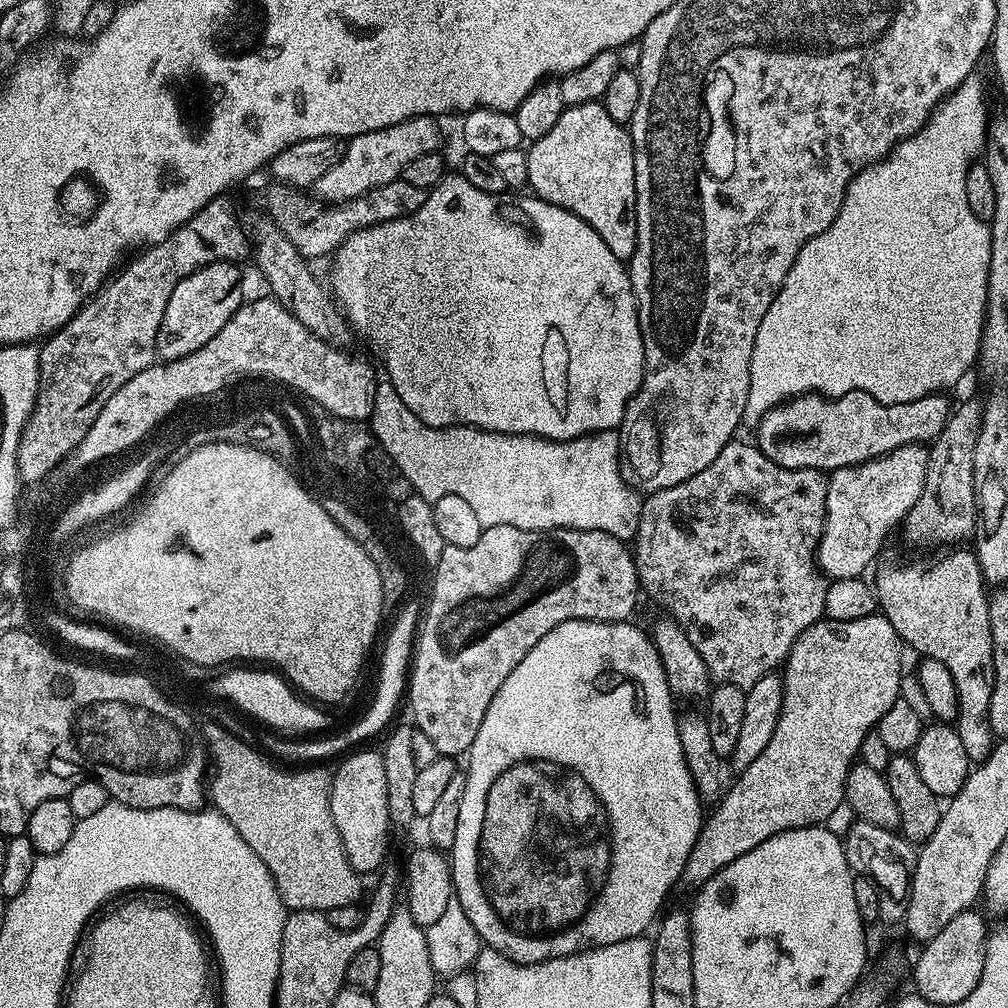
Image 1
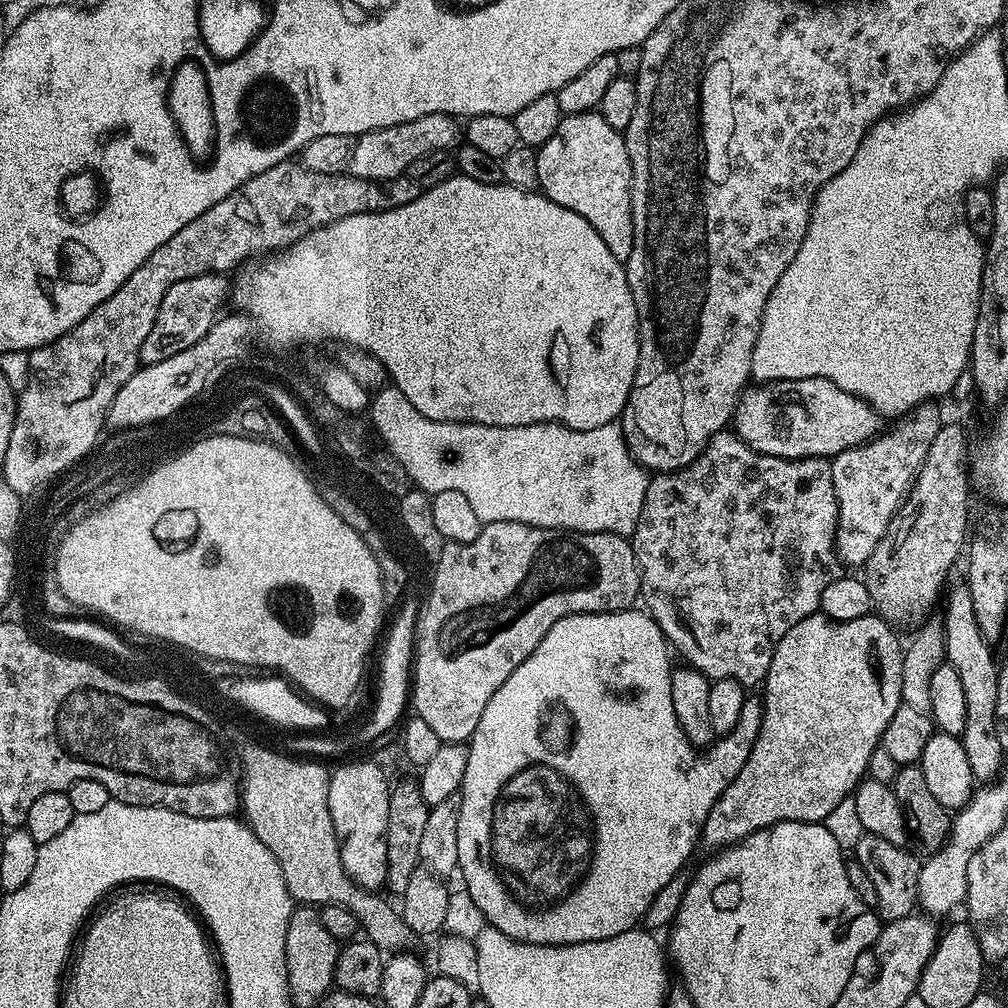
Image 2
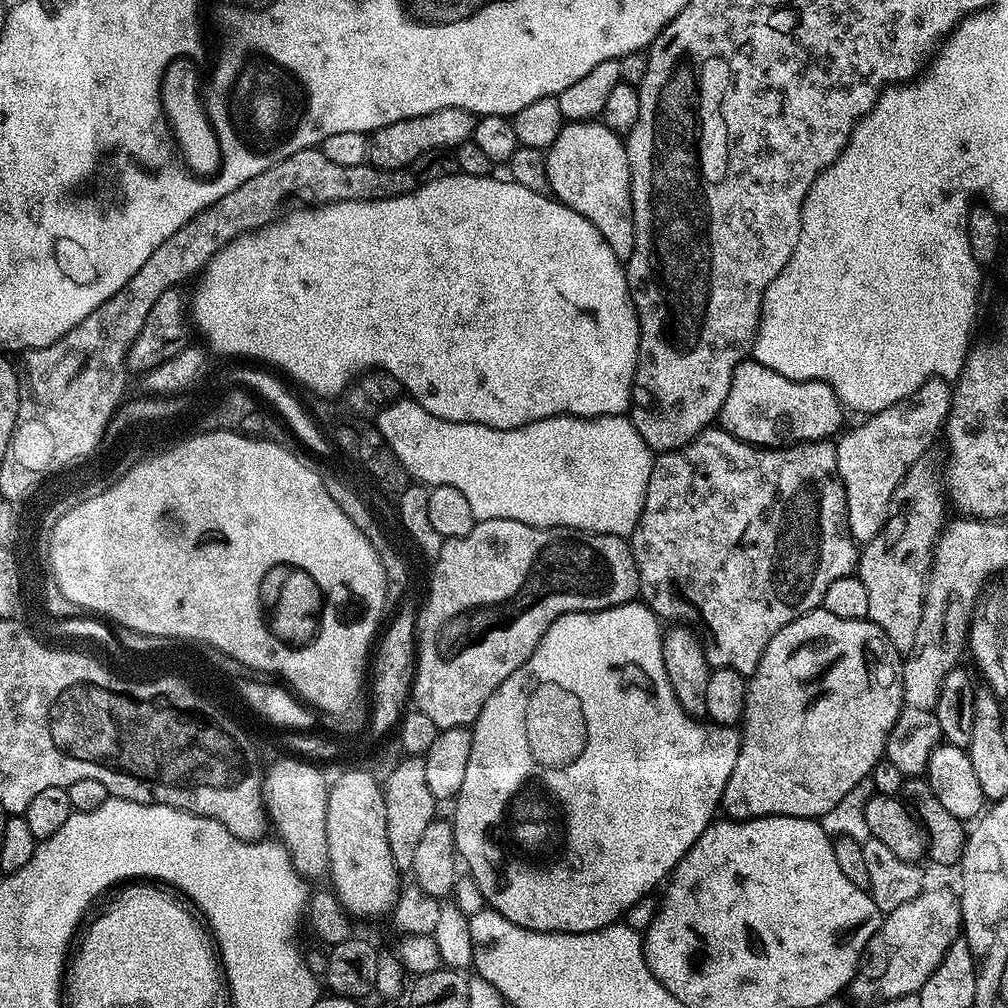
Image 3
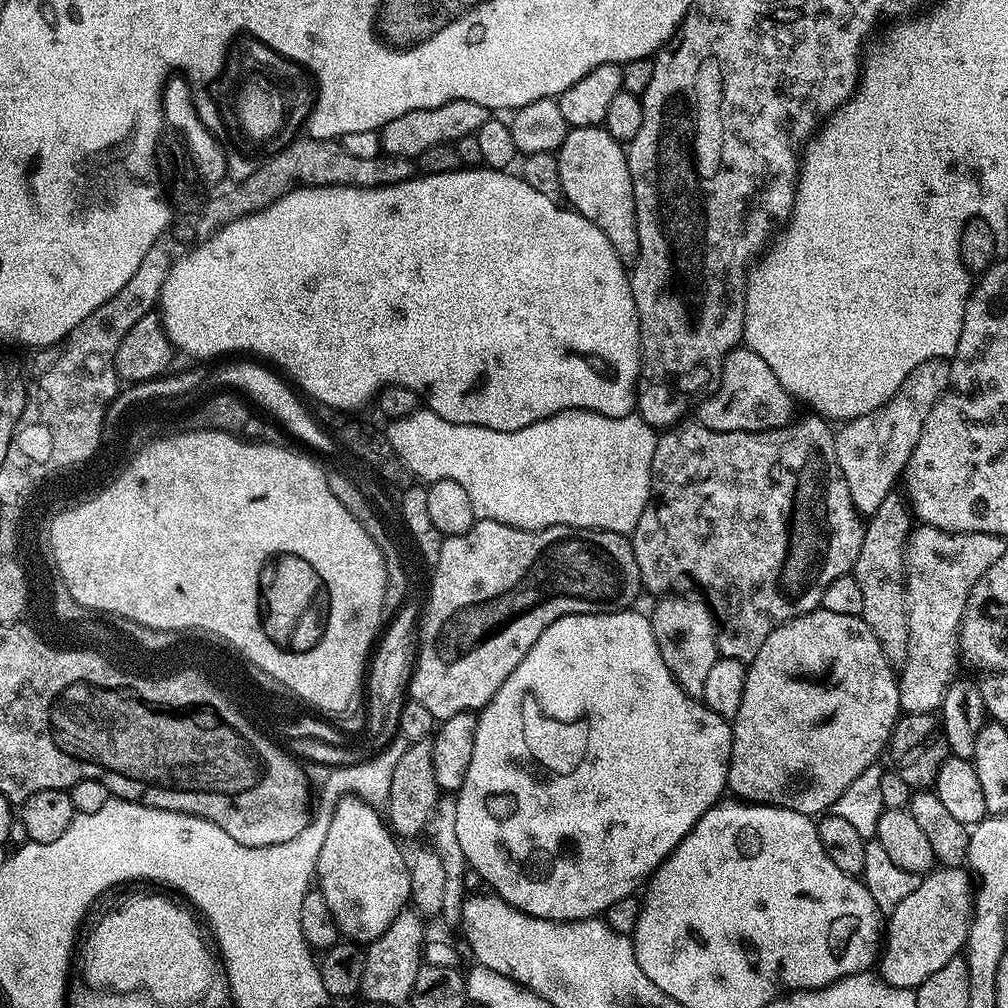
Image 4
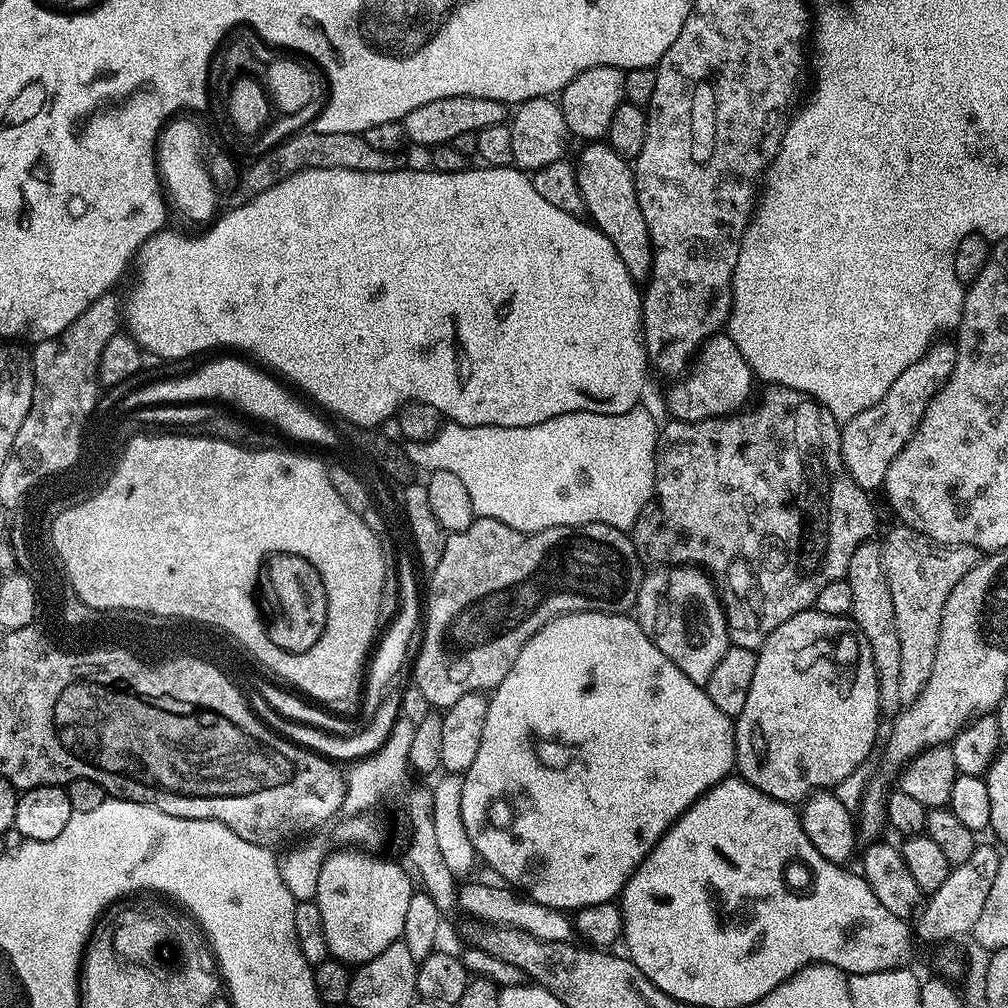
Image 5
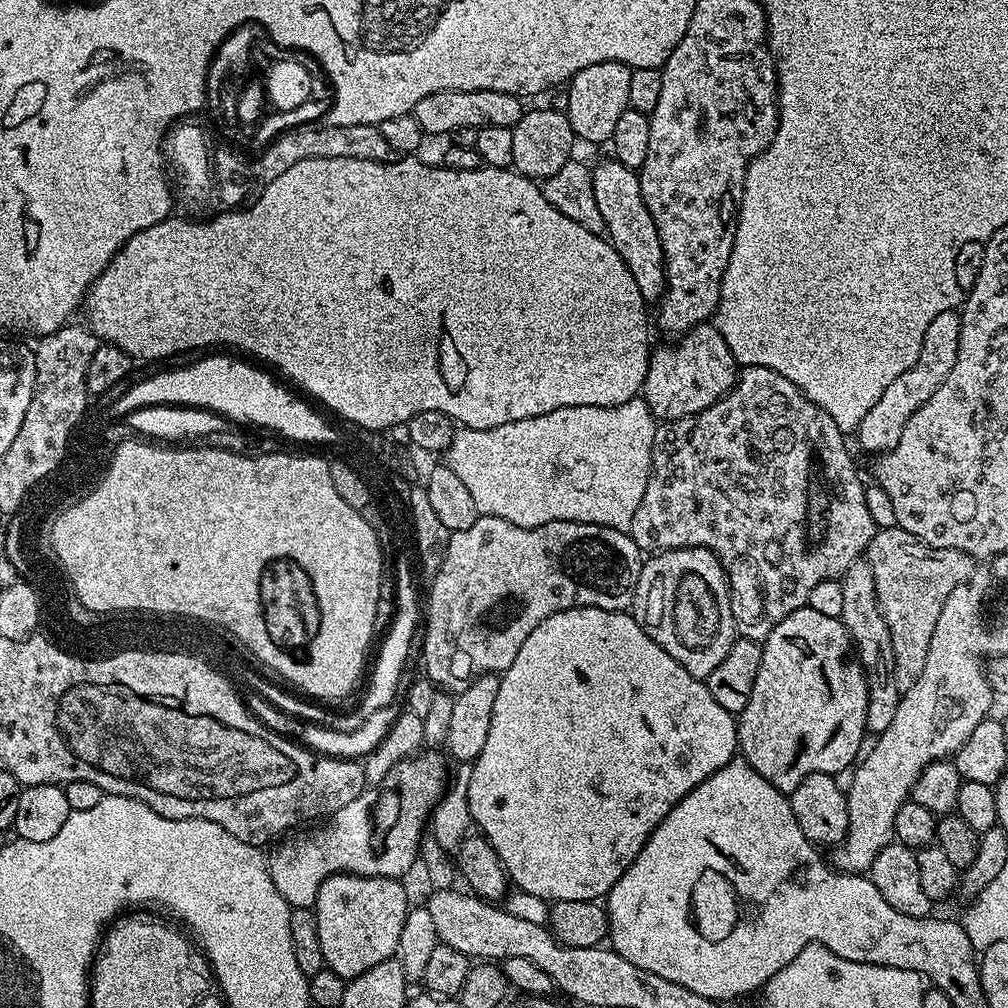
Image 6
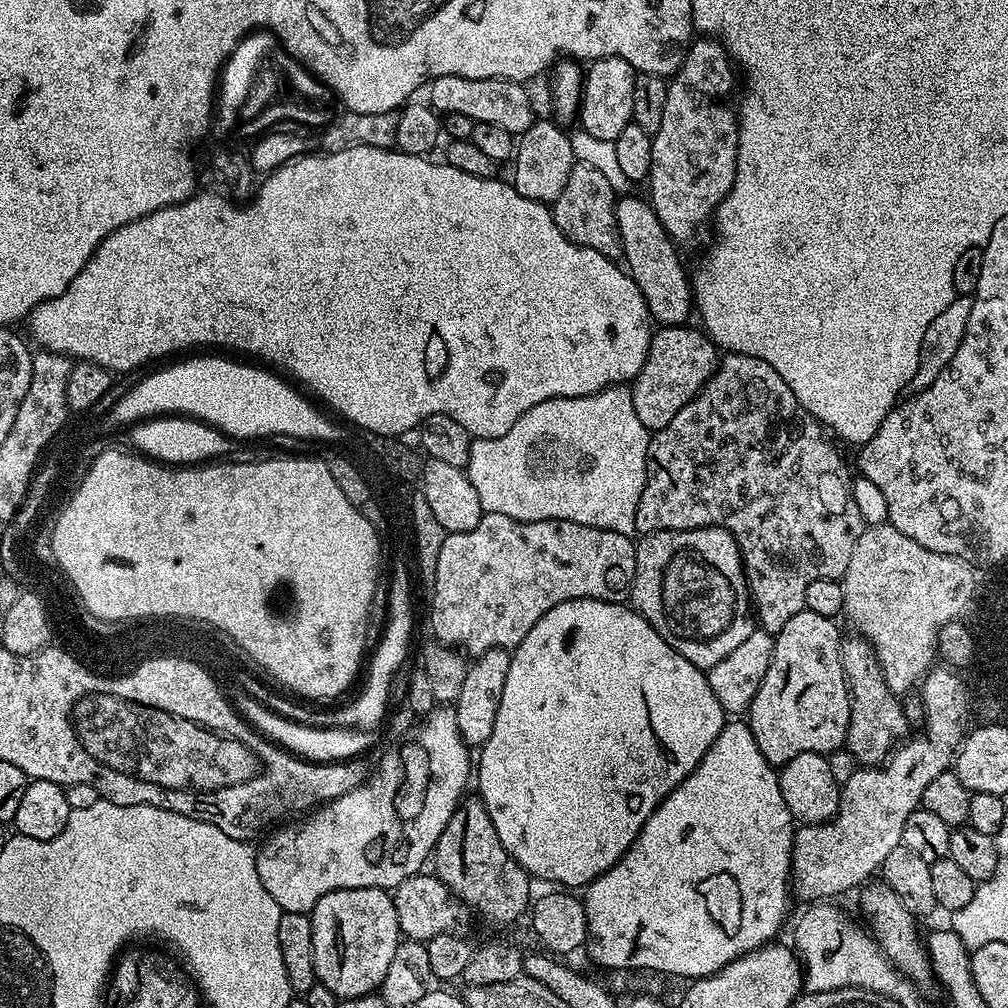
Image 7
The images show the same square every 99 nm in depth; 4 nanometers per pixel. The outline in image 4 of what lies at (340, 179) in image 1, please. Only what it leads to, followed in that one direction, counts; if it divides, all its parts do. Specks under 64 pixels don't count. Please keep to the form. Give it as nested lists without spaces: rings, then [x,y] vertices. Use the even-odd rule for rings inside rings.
[[[451,100],[442,106],[410,110],[379,129],[380,147],[390,156],[415,158],[422,154],[422,150],[430,150],[430,146],[455,144],[462,138],[474,136],[489,119],[489,108],[469,100]]]

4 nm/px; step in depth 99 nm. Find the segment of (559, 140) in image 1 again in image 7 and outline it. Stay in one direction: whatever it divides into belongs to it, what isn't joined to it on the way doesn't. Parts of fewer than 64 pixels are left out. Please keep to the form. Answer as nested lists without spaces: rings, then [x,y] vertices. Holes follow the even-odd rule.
[[[621,195],[616,201],[623,267],[638,286],[648,307],[648,315],[657,325],[683,325],[687,321],[684,319],[694,312],[694,293],[689,273],[684,273],[684,264],[676,253],[677,245],[662,222],[658,222],[651,203],[630,195]]]

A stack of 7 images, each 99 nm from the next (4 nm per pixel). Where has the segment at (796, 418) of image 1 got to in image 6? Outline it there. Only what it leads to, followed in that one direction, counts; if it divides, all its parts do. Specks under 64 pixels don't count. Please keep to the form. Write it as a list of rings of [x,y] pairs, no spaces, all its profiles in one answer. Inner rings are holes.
[[[715,323],[694,326],[677,340],[680,340],[677,344],[653,347],[648,357],[642,395],[649,410],[660,422],[686,418],[706,410],[706,406],[725,396],[738,379],[734,354],[730,354],[730,346],[726,346],[726,338],[718,334]]]

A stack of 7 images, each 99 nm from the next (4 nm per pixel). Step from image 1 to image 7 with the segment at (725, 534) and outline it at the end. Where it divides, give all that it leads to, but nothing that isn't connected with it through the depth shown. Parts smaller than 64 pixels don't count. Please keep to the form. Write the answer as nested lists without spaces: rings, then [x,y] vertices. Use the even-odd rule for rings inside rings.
[[[729,352],[719,357],[716,370],[712,373],[700,392],[674,418],[670,418],[670,426],[651,433],[648,441],[648,469],[646,482],[642,490],[642,498],[638,498],[636,511],[636,532],[647,534],[662,530],[690,530],[691,528],[724,528],[736,540],[740,551],[740,561],[744,564],[744,575],[748,577],[748,590],[751,603],[754,605],[754,616],[763,631],[773,634],[782,630],[794,614],[805,611],[804,595],[806,586],[815,580],[840,580],[846,566],[850,566],[850,554],[854,554],[854,542],[865,530],[862,514],[858,514],[858,502],[854,502],[852,480],[843,460],[836,453],[836,448],[827,440],[825,429],[815,416],[808,413],[807,408],[801,406],[798,398],[786,386],[784,379],[762,358],[747,356],[741,352]]]

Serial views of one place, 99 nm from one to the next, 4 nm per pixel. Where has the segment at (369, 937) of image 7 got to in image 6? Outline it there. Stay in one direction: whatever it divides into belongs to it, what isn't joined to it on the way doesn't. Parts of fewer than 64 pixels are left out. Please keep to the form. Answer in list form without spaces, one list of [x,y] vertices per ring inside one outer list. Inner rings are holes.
[[[340,872],[326,878],[316,892],[314,911],[324,966],[334,970],[334,974],[341,976],[344,981],[352,980],[358,974],[366,974],[370,966],[378,966],[378,962],[395,957],[398,938],[402,938],[402,922],[406,922],[410,907],[408,892],[400,884],[403,883],[399,879],[391,880],[385,876],[354,876],[350,872]]]

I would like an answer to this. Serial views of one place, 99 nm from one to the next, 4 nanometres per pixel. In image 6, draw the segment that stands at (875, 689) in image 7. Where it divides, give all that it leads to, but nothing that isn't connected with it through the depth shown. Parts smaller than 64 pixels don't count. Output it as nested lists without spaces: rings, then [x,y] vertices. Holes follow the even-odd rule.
[[[867,559],[855,560],[844,572],[840,585],[842,586],[840,621],[846,626],[848,637],[853,642],[854,655],[862,666],[868,687],[866,729],[869,733],[879,734],[882,730],[886,730],[886,726],[890,726],[902,695],[894,678],[894,642],[890,626],[886,626],[886,618],[880,609],[874,586],[874,570],[870,570]]]

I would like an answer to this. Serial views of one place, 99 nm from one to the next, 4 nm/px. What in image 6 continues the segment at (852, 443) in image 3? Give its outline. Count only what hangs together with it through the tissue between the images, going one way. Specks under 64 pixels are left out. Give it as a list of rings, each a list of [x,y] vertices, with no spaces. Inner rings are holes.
[[[953,310],[938,314],[930,326],[926,326],[926,334],[922,338],[922,350],[918,354],[918,362],[906,370],[906,374],[898,374],[890,386],[886,386],[882,398],[878,398],[877,404],[872,407],[866,418],[856,427],[854,439],[860,443],[864,452],[879,454],[889,452],[898,444],[898,438],[902,438],[902,430],[906,430],[906,422],[910,422],[910,414],[918,410],[918,406],[926,406],[930,402],[934,390],[946,382],[950,370],[954,370],[954,362],[958,358],[958,334],[960,333],[960,313]]]

